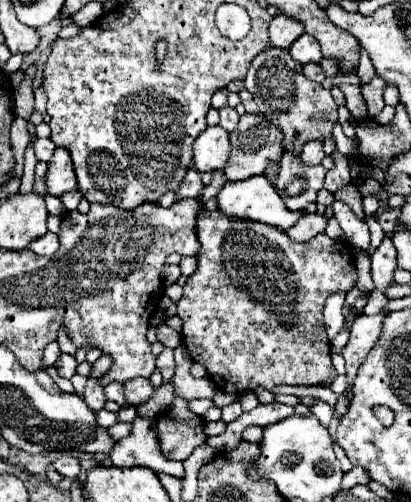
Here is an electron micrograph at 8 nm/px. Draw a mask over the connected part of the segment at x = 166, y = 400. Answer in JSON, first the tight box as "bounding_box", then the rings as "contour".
{"bounding_box":[137,384,173,418],"contour":[[[163,384],[161,388],[155,390],[155,394],[149,398],[149,402],[143,402],[137,406],[137,416],[149,416],[149,418],[157,418],[159,414],[163,414],[173,402],[173,386]]]}

